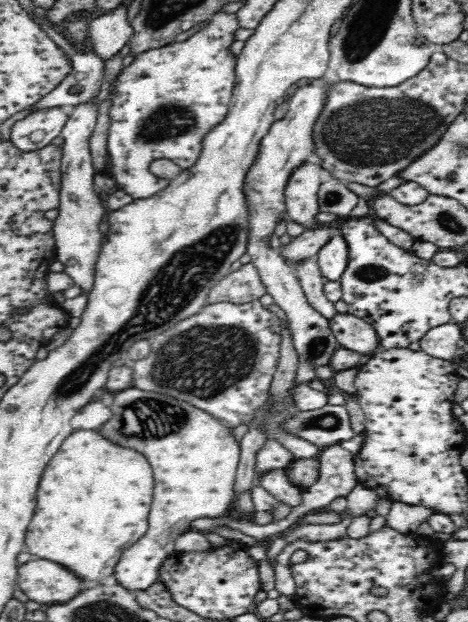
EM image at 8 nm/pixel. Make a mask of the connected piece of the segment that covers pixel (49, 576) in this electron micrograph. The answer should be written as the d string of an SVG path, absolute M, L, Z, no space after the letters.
M37 558L20 565L16 582L28 600L40 605L67 602L86 588L85 582L60 564Z

